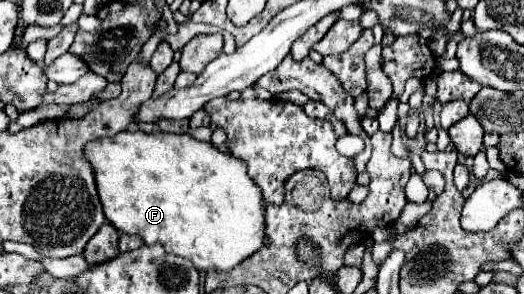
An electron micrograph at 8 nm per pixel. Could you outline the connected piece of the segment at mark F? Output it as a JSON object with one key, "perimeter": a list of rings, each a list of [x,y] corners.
{"perimeter":[[[123,131],[123,133],[117,133],[115,137],[101,137],[101,139],[91,141],[89,145],[85,145],[85,157],[93,165],[93,169],[95,169],[95,183],[97,183],[99,199],[103,203],[105,217],[121,233],[137,233],[147,245],[153,245],[155,241],[159,241],[167,249],[167,253],[175,253],[179,257],[189,259],[199,271],[209,271],[209,269],[227,271],[227,269],[233,269],[235,265],[239,265],[239,261],[245,261],[247,257],[251,257],[251,253],[257,253],[259,249],[263,249],[263,245],[265,245],[265,241],[263,241],[263,215],[265,215],[263,191],[253,185],[255,181],[247,175],[247,167],[243,165],[243,161],[231,157],[229,153],[219,151],[215,145],[197,141],[197,139],[189,137],[189,133],[177,135],[177,133],[163,133],[163,131],[157,131],[157,133]]]}

